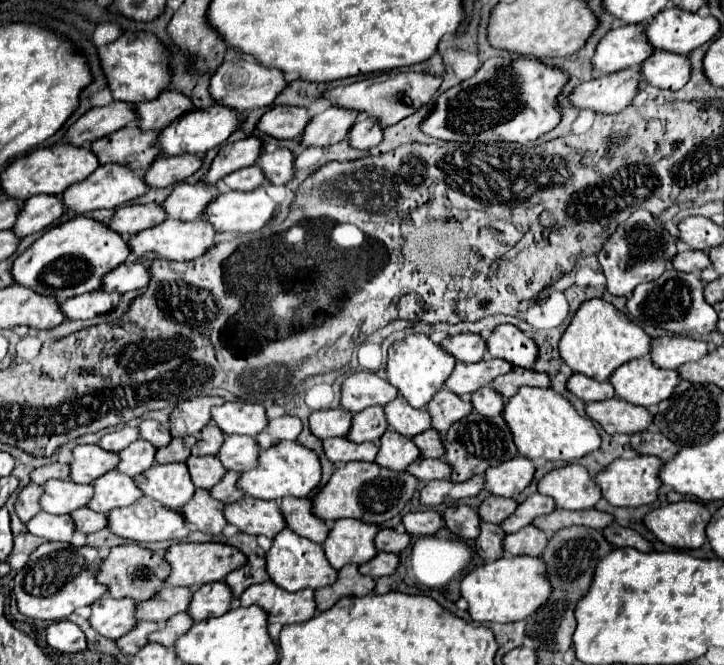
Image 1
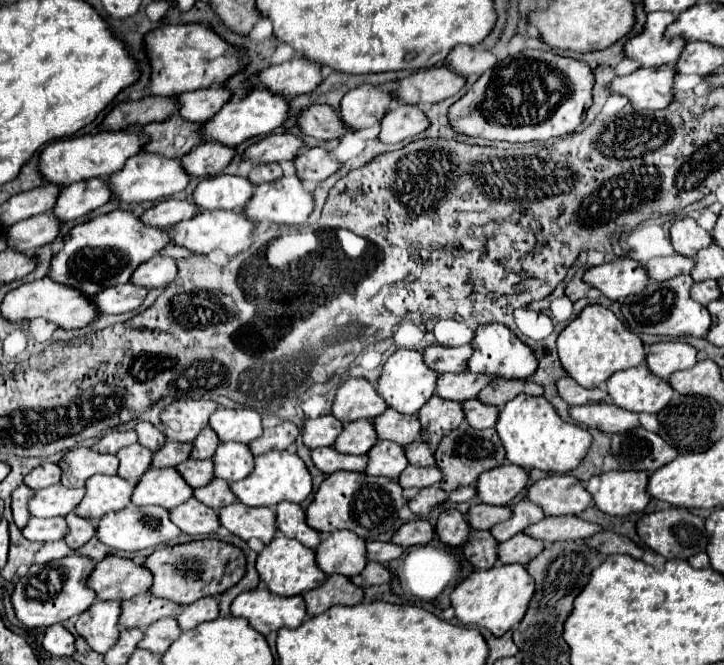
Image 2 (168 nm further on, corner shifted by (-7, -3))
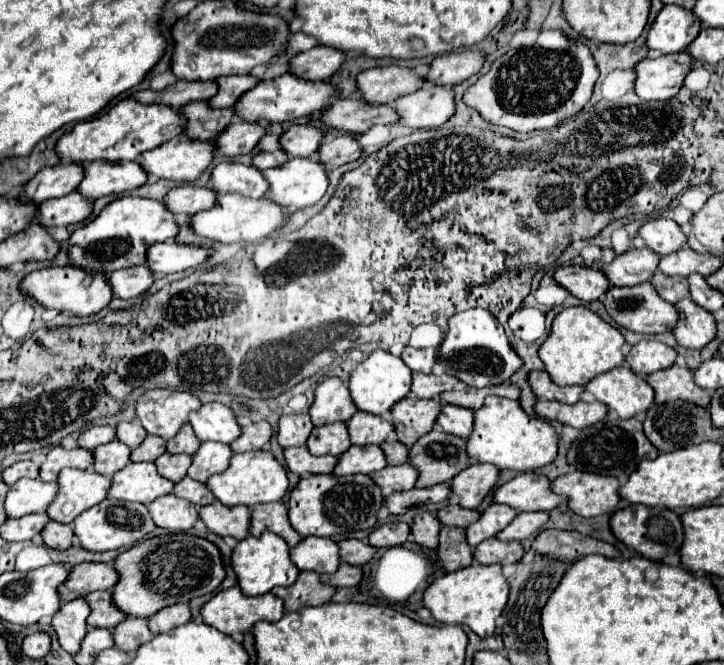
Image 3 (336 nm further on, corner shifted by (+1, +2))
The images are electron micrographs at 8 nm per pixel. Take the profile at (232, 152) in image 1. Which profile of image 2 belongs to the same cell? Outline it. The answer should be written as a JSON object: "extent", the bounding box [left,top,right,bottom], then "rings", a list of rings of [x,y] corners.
{"extent":[245,133,305,163],"rings":[[[273,133],[273,135],[267,135],[263,141],[247,147],[245,159],[259,161],[259,163],[269,163],[269,161],[279,163],[279,161],[295,159],[303,147],[305,147],[305,143],[297,135]]]}

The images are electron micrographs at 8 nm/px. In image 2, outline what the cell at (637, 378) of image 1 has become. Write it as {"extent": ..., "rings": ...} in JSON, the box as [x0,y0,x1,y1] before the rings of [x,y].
{"extent":[607,363,673,413],"rings":[[[645,363],[609,377],[607,393],[617,407],[633,413],[659,413],[673,397],[669,383],[653,375]]]}

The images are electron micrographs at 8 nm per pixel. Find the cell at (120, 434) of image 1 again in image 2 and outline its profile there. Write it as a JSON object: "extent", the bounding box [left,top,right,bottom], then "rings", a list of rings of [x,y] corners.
{"extent":[97,431,137,455],"rings":[[[109,431],[97,441],[97,451],[115,455],[121,447],[127,447],[127,445],[133,445],[133,443],[137,443],[135,431]]]}

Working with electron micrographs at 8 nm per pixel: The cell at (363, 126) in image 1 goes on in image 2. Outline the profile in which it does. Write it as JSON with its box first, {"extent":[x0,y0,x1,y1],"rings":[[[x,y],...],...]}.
{"extent":[379,103,429,143],"rings":[[[399,103],[381,119],[379,139],[383,143],[399,143],[407,137],[417,137],[429,127],[429,119],[421,107]]]}

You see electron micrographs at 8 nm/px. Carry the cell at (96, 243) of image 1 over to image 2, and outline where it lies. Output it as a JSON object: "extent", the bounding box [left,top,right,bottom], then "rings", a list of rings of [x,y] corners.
{"extent":[49,209,169,297],"rings":[[[115,209],[69,231],[63,251],[55,253],[51,261],[49,277],[69,287],[77,287],[83,295],[93,297],[107,287],[127,283],[133,271],[147,259],[155,257],[167,243],[169,237],[163,229],[149,227],[131,211]]]}

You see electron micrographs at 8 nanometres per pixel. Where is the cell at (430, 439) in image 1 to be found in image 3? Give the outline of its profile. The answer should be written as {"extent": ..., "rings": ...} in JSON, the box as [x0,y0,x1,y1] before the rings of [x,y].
{"extent":[381,436,409,464],"rings":[[[389,436],[387,442],[381,444],[385,456],[387,456],[387,464],[405,464],[409,460],[409,448],[403,442],[397,442],[397,436]]]}

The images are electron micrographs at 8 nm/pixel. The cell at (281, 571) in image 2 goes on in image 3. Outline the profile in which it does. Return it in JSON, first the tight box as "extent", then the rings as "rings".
{"extent":[231,532,301,596],"rings":[[[265,532],[257,538],[249,536],[249,538],[241,540],[237,544],[237,548],[233,550],[231,560],[233,560],[235,574],[239,578],[239,588],[247,596],[267,594],[275,586],[291,586],[297,580],[297,574],[301,572],[301,570],[297,570],[297,566],[293,566],[291,558],[289,558],[287,542],[283,542],[281,536],[277,536],[273,532]]]}

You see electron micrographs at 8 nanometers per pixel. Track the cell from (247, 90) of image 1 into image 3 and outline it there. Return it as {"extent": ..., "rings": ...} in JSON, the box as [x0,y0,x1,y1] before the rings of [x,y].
{"extent":[289,46,343,82],"rings":[[[315,46],[289,60],[289,74],[307,82],[323,82],[331,78],[341,68],[341,64],[343,52],[327,46]]]}

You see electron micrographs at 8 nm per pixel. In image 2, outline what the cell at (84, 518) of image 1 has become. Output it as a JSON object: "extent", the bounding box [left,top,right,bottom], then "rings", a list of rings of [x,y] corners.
{"extent":[65,513,95,549],"rings":[[[69,513],[65,517],[67,521],[67,527],[69,527],[69,533],[65,535],[65,543],[71,547],[71,549],[79,549],[83,547],[91,537],[95,537],[95,525],[87,519],[81,519],[73,513]]]}

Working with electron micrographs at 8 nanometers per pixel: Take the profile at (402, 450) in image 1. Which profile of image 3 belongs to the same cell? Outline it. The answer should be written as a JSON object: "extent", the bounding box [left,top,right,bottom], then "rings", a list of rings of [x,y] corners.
{"extent":[333,446,385,476],"rings":[[[351,446],[345,454],[339,456],[339,464],[335,466],[333,474],[345,476],[345,474],[373,474],[381,468],[385,468],[385,456],[381,454],[379,446]]]}

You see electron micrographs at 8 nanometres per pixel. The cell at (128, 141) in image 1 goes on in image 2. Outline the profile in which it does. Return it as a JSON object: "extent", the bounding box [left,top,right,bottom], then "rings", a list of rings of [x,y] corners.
{"extent":[143,115,205,159],"rings":[[[171,115],[161,123],[149,123],[143,127],[143,131],[151,137],[151,143],[145,147],[145,151],[181,159],[195,145],[203,143],[201,139],[203,125],[205,123],[187,121],[181,115]]]}

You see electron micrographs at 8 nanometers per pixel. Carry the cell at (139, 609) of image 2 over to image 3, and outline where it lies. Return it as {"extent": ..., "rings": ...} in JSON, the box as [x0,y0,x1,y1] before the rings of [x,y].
{"extent":[85,592,129,628],"rings":[[[93,592],[89,596],[85,596],[87,602],[91,604],[91,616],[89,616],[89,626],[97,626],[97,628],[113,628],[119,622],[123,622],[125,618],[129,618],[129,614],[121,614],[117,610],[117,606],[113,606],[113,592]]]}

